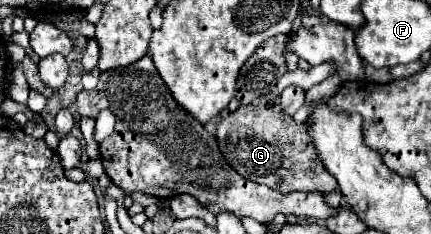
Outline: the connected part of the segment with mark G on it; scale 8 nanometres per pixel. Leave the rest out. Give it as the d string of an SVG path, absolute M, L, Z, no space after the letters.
M268 93L254 101L254 105L240 105L234 113L220 121L216 139L222 155L236 173L254 183L264 183L280 193L292 191L322 191L338 189L334 177L326 171L310 143L308 123L296 123L280 107L280 95Z

